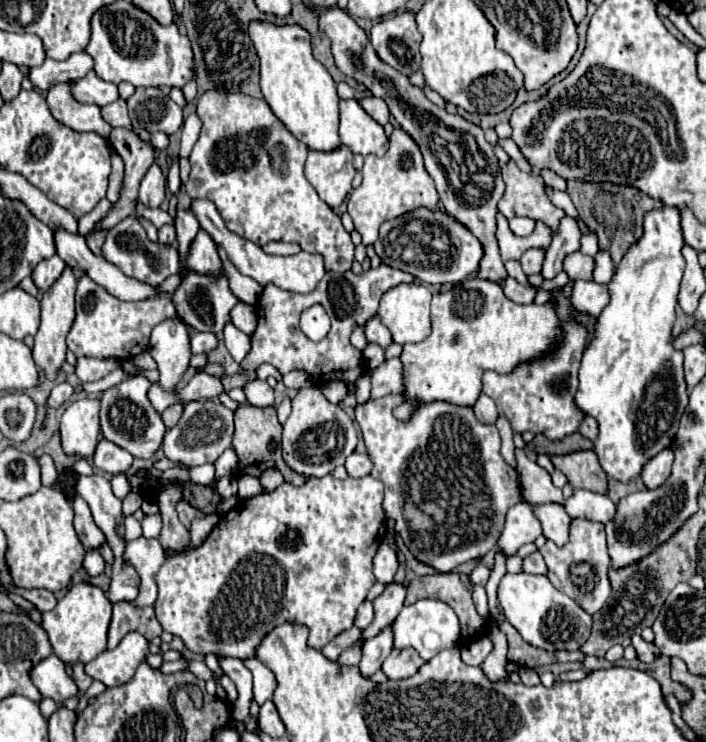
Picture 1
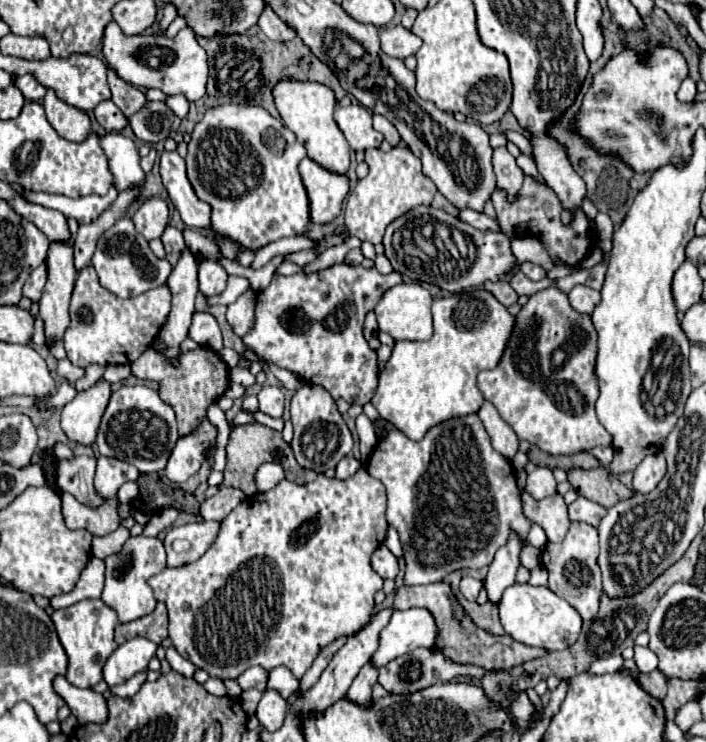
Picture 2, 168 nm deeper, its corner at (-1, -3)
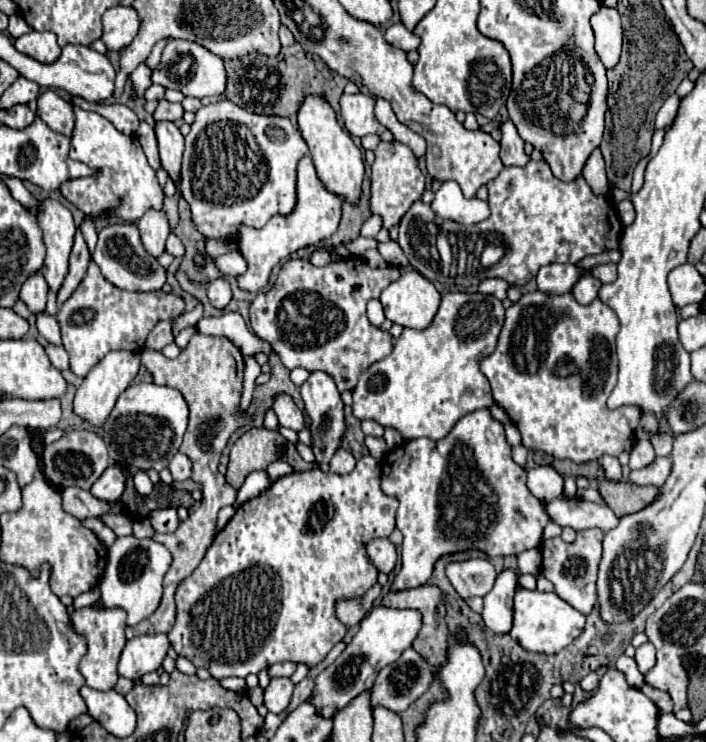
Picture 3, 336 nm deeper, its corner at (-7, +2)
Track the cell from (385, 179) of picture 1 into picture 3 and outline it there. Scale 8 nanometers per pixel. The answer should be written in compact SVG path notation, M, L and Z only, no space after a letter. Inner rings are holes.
M379 143L375 149L375 161L371 165L371 211L383 217L383 227L391 229L401 221L409 207L425 191L425 177L419 171L417 159L403 143Z

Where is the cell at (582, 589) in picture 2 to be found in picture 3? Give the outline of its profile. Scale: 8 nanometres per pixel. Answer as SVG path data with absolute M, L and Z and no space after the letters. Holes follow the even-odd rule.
M585 529L577 531L577 539L573 543L565 543L561 537L553 537L545 539L541 545L543 561L539 575L549 579L555 585L555 593L583 615L587 615L597 603L595 581L597 581L597 567L601 561L601 541L603 541L601 529Z

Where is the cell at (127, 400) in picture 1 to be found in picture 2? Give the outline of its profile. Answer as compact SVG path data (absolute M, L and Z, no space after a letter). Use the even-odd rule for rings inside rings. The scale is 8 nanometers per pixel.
M121 386L111 394L109 406L103 414L97 446L105 456L113 456L137 466L139 472L151 474L165 468L171 450L175 448L179 434L175 424L175 414L153 388L147 386Z

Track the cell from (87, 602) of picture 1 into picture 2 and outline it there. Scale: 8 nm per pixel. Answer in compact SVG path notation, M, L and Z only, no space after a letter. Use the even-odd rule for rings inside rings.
M87 598L87 600L81 600L77 604L69 606L69 608L55 610L51 614L51 620L55 624L61 646L65 648L67 658L69 658L65 678L73 686L79 686L79 688L91 688L99 680L103 680L101 668L103 668L105 660L111 656L111 652L117 648L117 644L113 640L113 630L119 624L117 614L103 600Z

